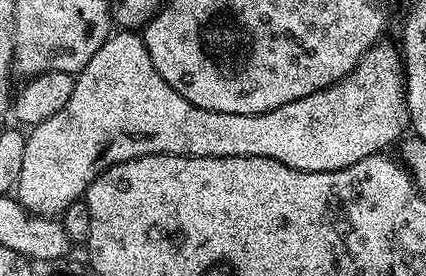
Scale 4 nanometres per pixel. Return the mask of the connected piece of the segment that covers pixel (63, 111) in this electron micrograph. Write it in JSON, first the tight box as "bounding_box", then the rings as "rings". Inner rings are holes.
{"bounding_box":[16,29,410,216],"rings":[[[119,29],[117,32],[111,33],[105,44],[96,52],[96,56],[92,56],[92,60],[88,60],[86,67],[78,71],[72,88],[72,100],[68,100],[68,104],[64,104],[64,108],[60,108],[60,112],[56,112],[56,116],[44,120],[26,134],[24,165],[20,168],[16,197],[23,209],[31,215],[58,216],[68,208],[68,204],[79,201],[89,190],[91,184],[110,166],[149,154],[185,154],[187,158],[260,156],[261,158],[280,160],[280,164],[288,164],[288,168],[307,170],[308,172],[343,170],[360,160],[372,157],[374,154],[382,154],[385,151],[385,146],[392,145],[394,141],[395,145],[407,133],[409,126],[410,118],[409,112],[406,110],[406,72],[403,69],[403,55],[397,45],[396,47],[389,46],[386,40],[379,41],[371,47],[366,55],[355,64],[352,73],[345,74],[338,82],[333,82],[328,88],[324,88],[320,92],[312,92],[312,96],[304,96],[300,100],[289,102],[280,108],[272,108],[263,114],[233,114],[232,112],[212,112],[208,108],[200,108],[196,104],[184,100],[184,96],[180,96],[180,92],[176,92],[176,88],[172,88],[172,84],[168,84],[168,80],[164,80],[164,76],[160,76],[160,72],[156,72],[156,68],[148,56],[148,48],[142,42],[141,33]]]}

